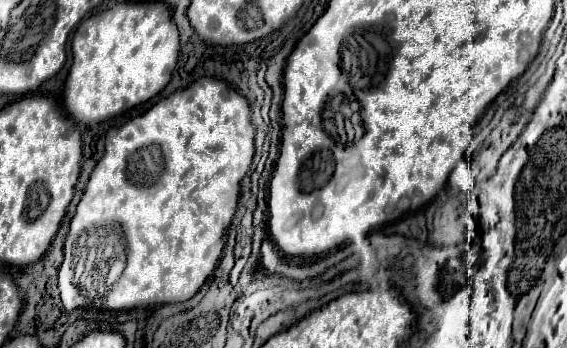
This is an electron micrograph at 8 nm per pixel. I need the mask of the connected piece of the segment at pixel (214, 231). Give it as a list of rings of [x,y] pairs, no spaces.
[[[197,79],[123,127],[107,131],[105,155],[91,173],[63,247],[65,261],[59,269],[63,307],[121,311],[191,299],[221,259],[241,179],[253,161],[253,137],[249,101],[221,79]]]

